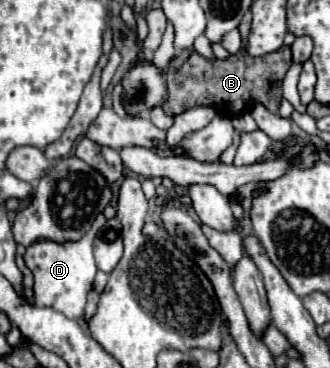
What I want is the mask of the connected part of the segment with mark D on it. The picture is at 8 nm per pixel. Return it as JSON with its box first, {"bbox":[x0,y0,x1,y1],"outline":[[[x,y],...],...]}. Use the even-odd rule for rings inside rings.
{"bbox":[23,214,105,320],"outline":[[[101,214],[97,218],[93,230],[89,230],[81,240],[75,240],[75,242],[47,242],[47,240],[43,240],[43,242],[33,242],[27,248],[23,258],[35,276],[35,286],[33,286],[35,296],[31,300],[35,306],[53,308],[73,320],[77,320],[83,314],[85,298],[87,298],[89,290],[93,288],[93,280],[97,274],[97,266],[93,260],[93,238],[103,222],[105,222],[105,218]]]}

